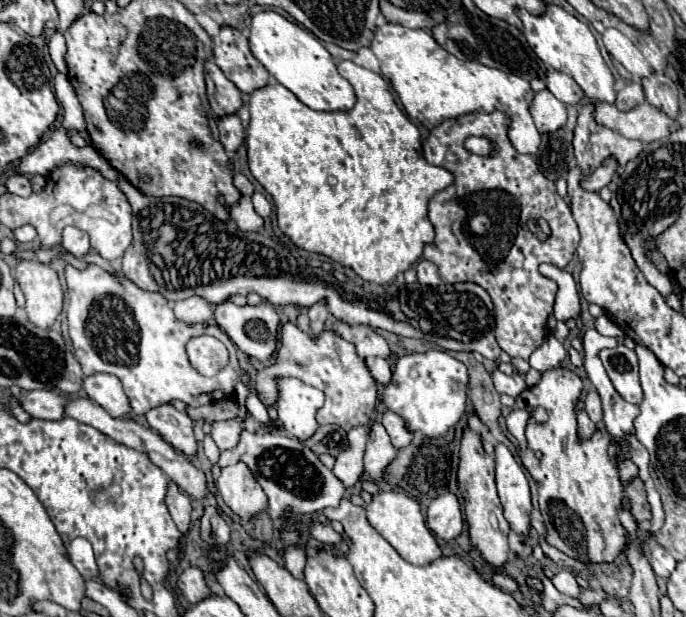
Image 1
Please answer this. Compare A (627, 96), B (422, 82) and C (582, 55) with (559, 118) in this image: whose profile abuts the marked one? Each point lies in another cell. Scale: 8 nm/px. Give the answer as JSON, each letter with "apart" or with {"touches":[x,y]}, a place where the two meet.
{"A":"apart","B":{"touches":[532,117]},"C":"apart"}

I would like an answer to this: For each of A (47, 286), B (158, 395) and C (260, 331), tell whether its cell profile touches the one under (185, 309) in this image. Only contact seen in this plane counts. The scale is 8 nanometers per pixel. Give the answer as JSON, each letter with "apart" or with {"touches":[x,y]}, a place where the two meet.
{"A":"apart","B":{"touches":[184,321]},"C":{"touches":[213,314]}}

